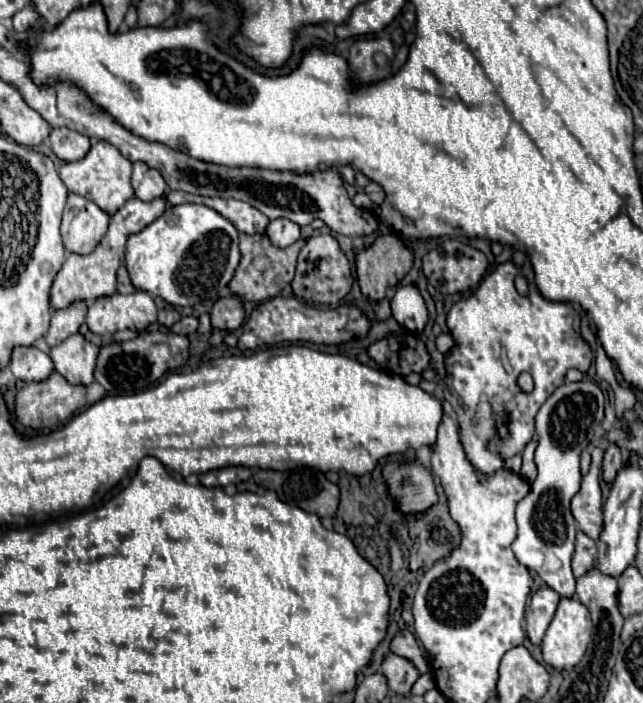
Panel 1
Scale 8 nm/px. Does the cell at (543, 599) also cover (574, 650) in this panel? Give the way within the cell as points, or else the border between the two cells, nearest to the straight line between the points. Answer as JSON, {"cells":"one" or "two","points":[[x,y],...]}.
{"cells":"two","points":[[541,646],[544,635],[546,634],[546,631],[548,630],[548,627],[550,626],[552,619],[554,618],[555,610],[558,608],[561,598]]}

